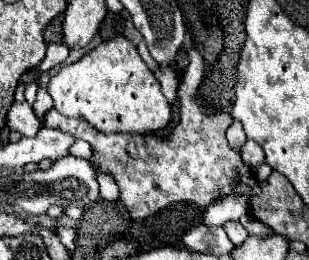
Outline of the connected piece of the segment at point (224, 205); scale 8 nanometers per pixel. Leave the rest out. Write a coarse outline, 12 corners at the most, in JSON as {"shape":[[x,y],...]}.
{"shape":[[231,194],[211,202],[201,224],[223,226],[249,214],[249,196]]}

